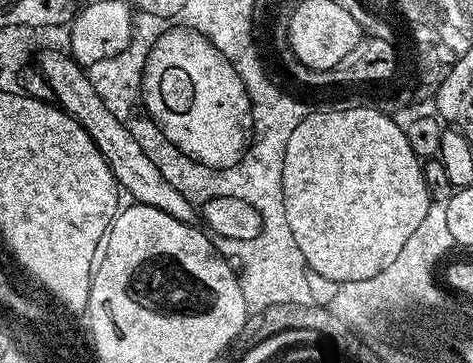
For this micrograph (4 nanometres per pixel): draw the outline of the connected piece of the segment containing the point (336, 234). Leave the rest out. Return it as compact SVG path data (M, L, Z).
M343 107L340 111L315 111L312 110L293 129L289 136L289 145L285 145L285 165L283 166L283 185L285 201L285 217L289 219L289 226L293 229L294 240L303 252L308 267L331 282L341 284L349 281L363 281L366 278L377 277L387 266L392 265L394 258L405 246L417 225L421 224L429 211L432 202L425 189L423 176L423 163L410 148L406 140L406 133L397 127L387 111L378 111L375 107Z

